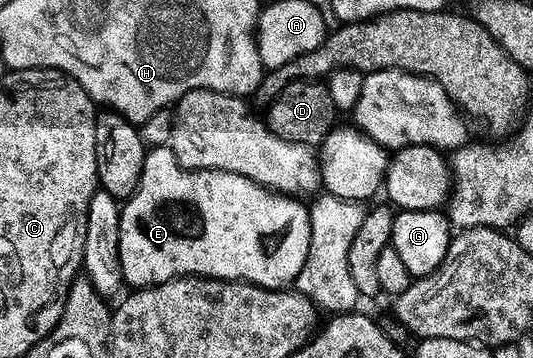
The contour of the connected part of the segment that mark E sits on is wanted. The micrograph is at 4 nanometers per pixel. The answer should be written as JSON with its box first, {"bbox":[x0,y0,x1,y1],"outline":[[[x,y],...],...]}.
{"bbox":[119,146,311,289],"outline":[[[154,146],[146,154],[135,193],[120,204],[119,261],[122,280],[130,288],[140,289],[179,279],[182,275],[204,275],[210,279],[239,279],[260,287],[288,288],[303,269],[303,261],[307,261],[311,245],[309,207],[299,200],[271,191],[239,173],[186,171],[177,164],[169,146]]]}

